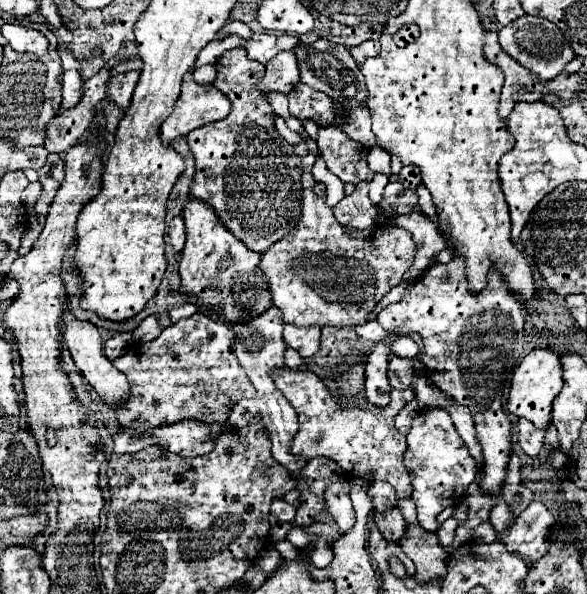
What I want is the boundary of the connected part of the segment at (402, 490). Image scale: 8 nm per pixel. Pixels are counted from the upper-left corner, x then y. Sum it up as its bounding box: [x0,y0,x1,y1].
[276,367,414,499]

